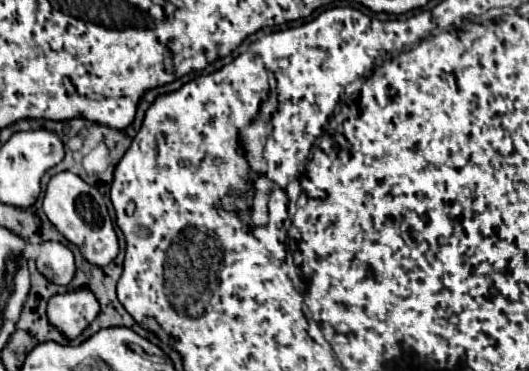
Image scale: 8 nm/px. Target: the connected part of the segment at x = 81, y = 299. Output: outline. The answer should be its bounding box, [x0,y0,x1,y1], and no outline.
[49,285,99,339]

